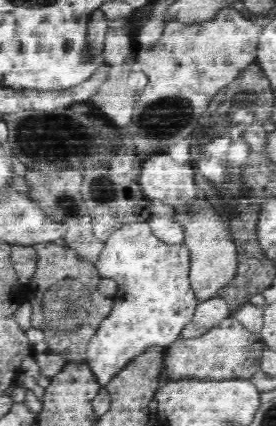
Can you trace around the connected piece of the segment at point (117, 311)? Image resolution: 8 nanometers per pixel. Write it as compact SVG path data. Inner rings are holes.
M148 222L125 224L113 232L113 235L104 242L94 265L100 277L109 277L117 283L117 292L111 297L113 299L111 311L101 320L96 332L90 338L84 361L91 368L97 383L104 387L126 368L131 360L149 347L165 347L175 342L180 337L182 328L191 320L198 300L190 287L192 252L188 245L184 242L180 244L162 242L153 233L152 226Z

